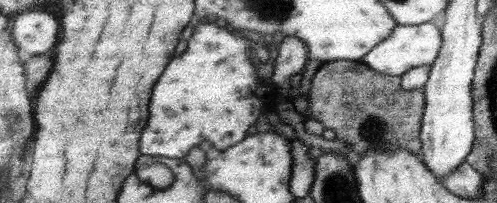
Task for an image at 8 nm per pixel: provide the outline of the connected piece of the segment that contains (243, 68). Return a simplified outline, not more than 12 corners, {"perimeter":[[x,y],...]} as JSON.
{"perimeter":[[200,23],[154,87],[144,155],[222,150],[277,101],[271,58]]}

